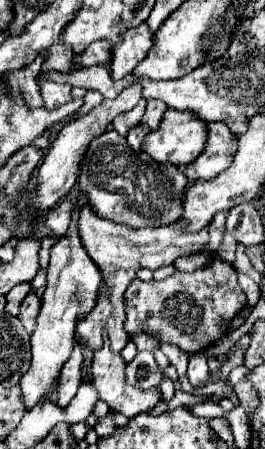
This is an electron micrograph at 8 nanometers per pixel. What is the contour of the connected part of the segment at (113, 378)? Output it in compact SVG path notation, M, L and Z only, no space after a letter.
M107 337L103 347L93 353L91 375L91 383L97 387L99 399L103 399L111 411L121 413L129 419L149 411L157 401L161 401L161 393L157 389L143 391L125 383L125 361L119 353L113 353L109 349Z

